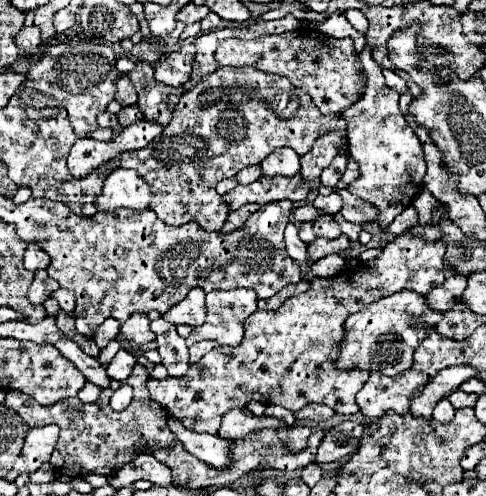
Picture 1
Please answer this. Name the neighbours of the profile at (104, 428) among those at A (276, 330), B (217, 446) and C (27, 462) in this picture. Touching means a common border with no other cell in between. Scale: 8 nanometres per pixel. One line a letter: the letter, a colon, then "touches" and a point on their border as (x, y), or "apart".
A: touches (153, 399)
B: touches (170, 429)
C: touches (57, 436)

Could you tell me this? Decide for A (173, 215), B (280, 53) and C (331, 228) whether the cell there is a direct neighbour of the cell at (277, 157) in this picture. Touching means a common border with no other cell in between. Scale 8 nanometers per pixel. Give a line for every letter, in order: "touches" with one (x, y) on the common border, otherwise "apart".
A: touches (282, 147)
B: apart
C: apart

